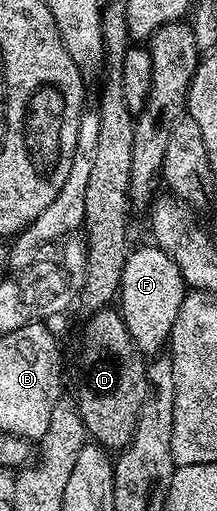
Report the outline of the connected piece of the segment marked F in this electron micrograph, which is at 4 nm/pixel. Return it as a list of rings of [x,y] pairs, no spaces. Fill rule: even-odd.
[[[146,243],[142,249],[134,248],[128,254],[121,279],[119,312],[142,355],[157,355],[166,348],[171,327],[175,327],[175,315],[179,315],[179,307],[183,307],[186,292],[187,286],[175,259],[156,245]]]

